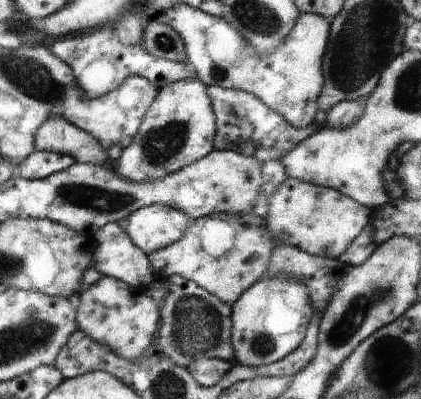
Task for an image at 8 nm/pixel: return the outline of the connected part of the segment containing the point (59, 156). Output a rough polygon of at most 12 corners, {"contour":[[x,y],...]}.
{"contour":[[35,150],[18,165],[25,179],[72,167],[67,154]]}

